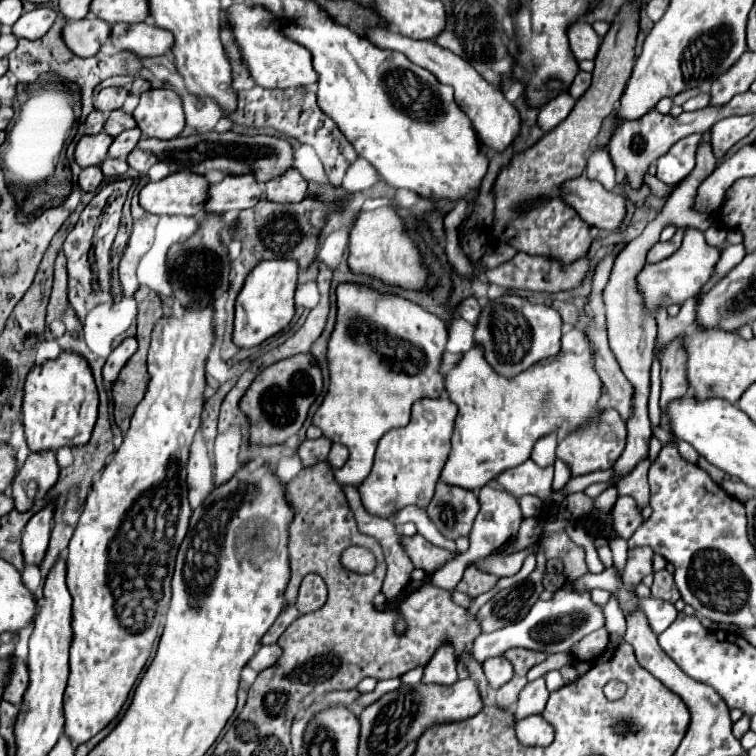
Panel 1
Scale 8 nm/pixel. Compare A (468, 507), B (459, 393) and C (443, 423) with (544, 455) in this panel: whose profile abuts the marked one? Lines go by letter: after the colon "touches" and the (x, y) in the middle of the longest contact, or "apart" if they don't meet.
A: apart
B: touches (537, 439)
C: apart

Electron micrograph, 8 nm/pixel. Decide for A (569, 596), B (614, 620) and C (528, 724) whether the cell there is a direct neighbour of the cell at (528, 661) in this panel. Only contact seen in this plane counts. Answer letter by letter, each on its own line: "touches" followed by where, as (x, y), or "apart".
A: touches (527, 648)
B: apart
C: apart

